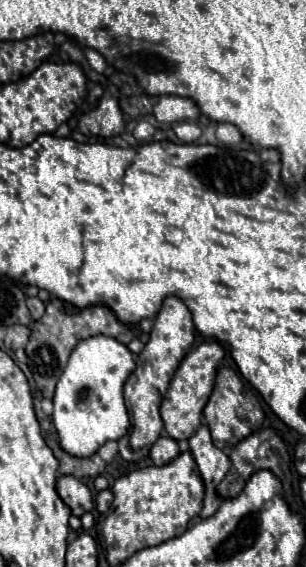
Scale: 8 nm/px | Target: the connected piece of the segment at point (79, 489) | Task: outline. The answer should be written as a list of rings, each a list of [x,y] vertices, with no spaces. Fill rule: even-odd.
[[[61,476],[57,480],[57,492],[75,516],[83,516],[85,512],[93,510],[93,496],[91,496],[89,488],[83,482],[79,482],[77,478]]]

